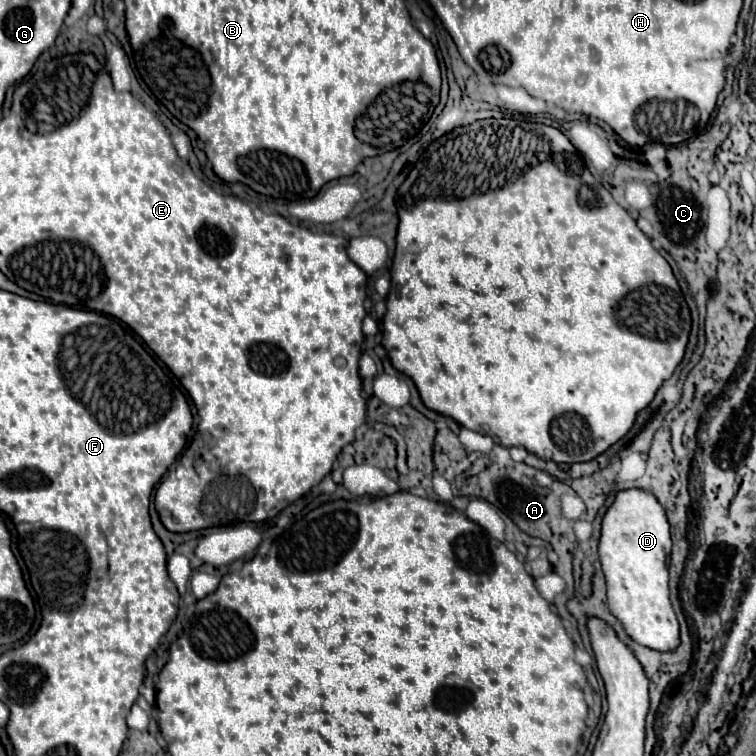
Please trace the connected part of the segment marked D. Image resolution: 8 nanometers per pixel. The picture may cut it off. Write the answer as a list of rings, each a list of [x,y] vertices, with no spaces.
[[[640,489],[620,491],[602,519],[602,537],[598,545],[608,587],[608,609],[622,623],[632,641],[660,653],[680,645],[680,625],[668,593],[666,561],[670,549],[670,525],[656,497]]]

